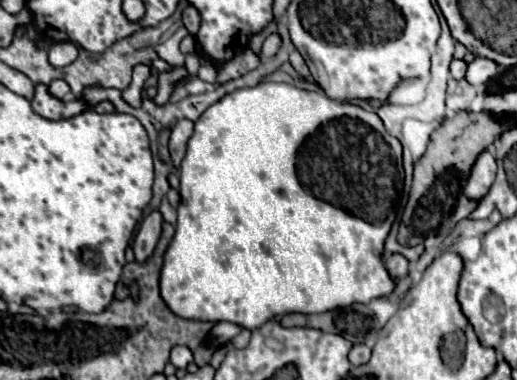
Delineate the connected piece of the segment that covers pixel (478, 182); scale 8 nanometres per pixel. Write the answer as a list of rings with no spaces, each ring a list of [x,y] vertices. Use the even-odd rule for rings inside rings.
[[[490,150],[482,152],[482,156],[476,158],[474,162],[474,168],[470,170],[470,180],[464,188],[464,194],[468,198],[482,198],[484,194],[488,194],[492,182],[494,182],[494,176],[496,176],[496,160],[492,156]]]

